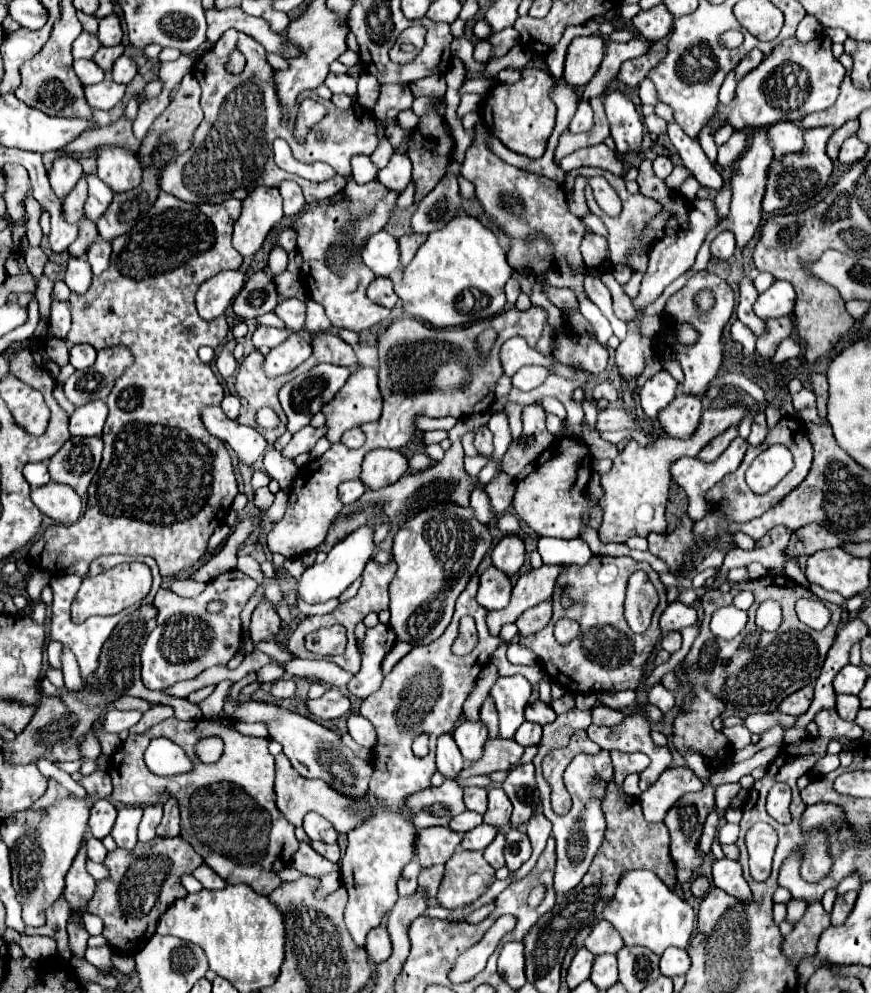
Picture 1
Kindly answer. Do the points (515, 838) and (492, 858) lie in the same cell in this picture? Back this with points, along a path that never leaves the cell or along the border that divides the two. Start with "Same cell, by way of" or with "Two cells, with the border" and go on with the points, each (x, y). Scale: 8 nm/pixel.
Two cells, with the border (505, 829), (505, 844), (503, 851), (503, 855), (506, 861), (505, 867)

